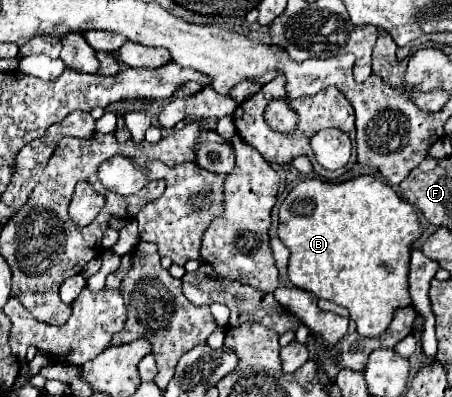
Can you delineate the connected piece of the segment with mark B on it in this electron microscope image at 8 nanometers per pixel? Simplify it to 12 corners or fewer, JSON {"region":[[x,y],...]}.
{"region":[[374,176],[280,206],[290,280],[360,336],[412,306],[416,208]]}

